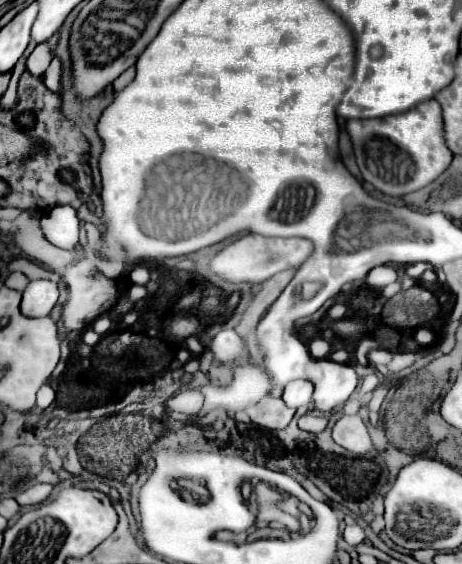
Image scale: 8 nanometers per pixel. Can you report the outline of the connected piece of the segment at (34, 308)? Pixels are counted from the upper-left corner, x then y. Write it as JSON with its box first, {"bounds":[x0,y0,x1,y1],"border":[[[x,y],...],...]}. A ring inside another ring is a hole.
{"bounds":[21,280,59,316],"border":[[[31,280],[23,290],[21,312],[23,316],[47,316],[59,298],[59,288],[51,280]]]}

